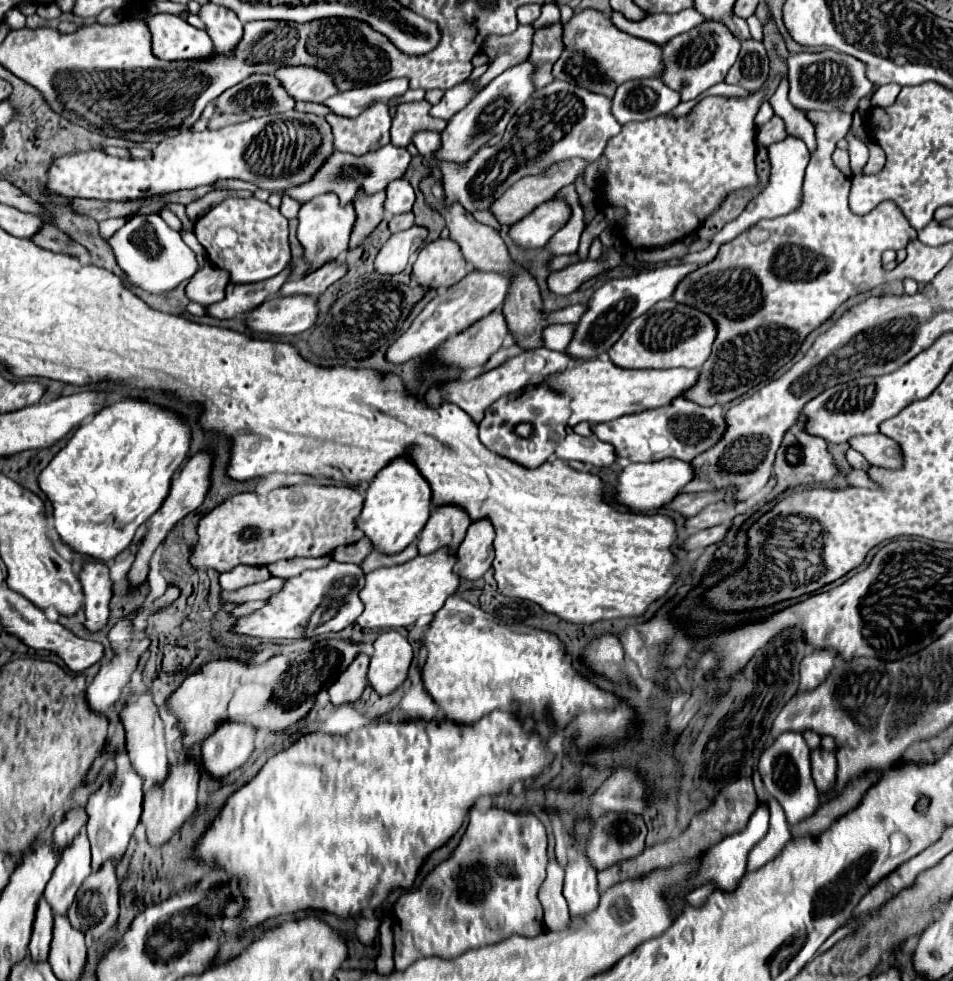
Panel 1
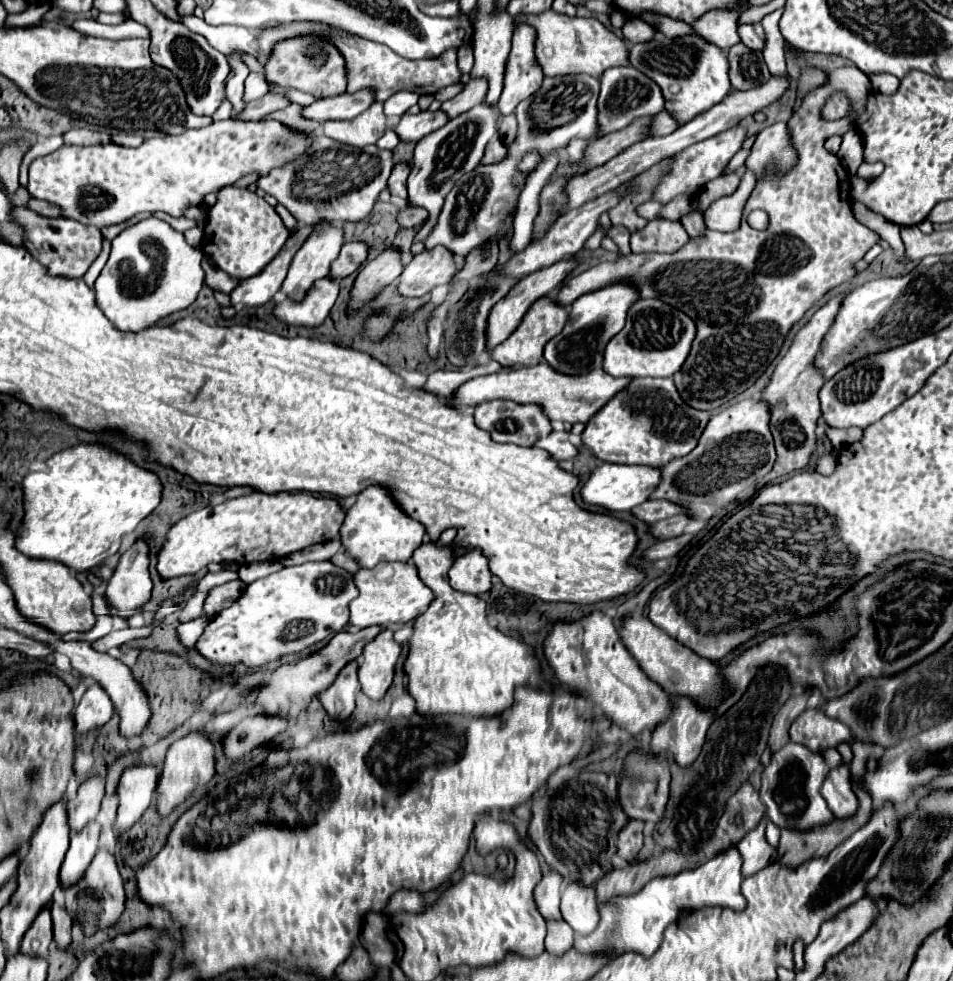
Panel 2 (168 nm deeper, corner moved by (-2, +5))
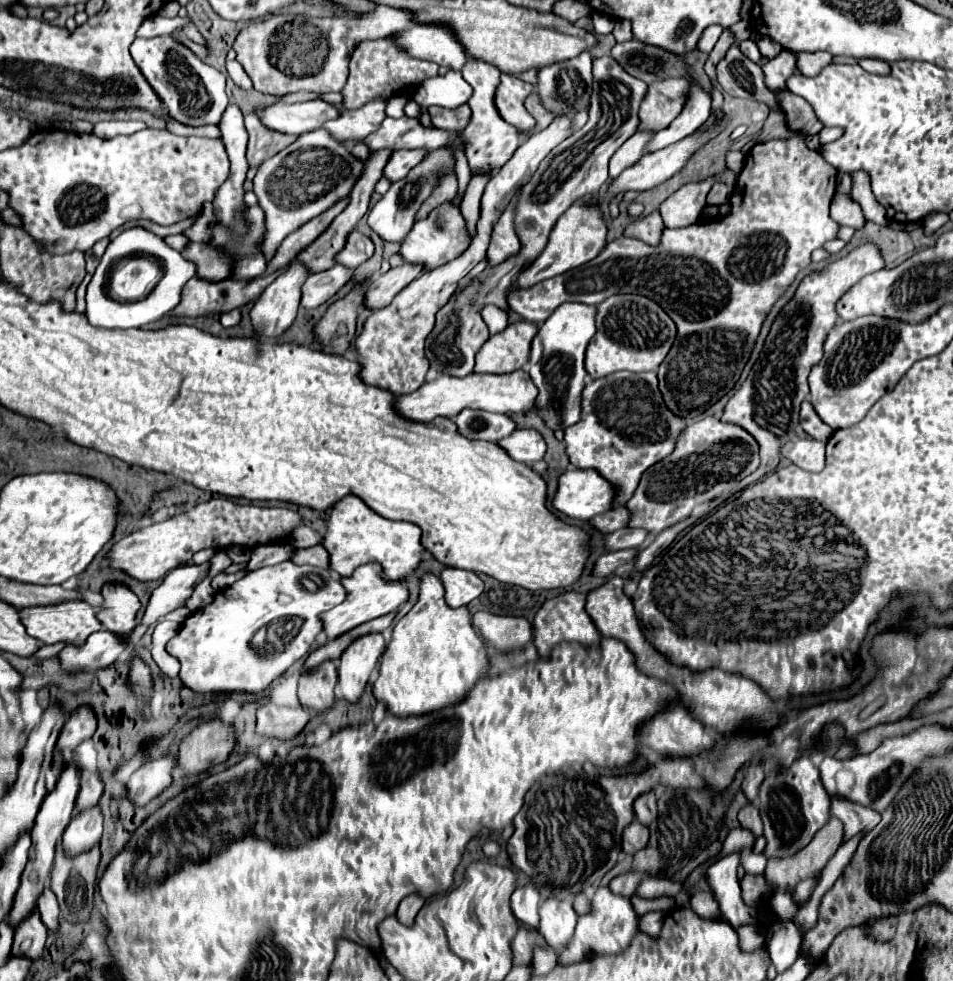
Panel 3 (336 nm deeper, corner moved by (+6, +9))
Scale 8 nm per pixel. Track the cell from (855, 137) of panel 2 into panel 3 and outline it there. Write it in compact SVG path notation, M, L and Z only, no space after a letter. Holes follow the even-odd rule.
M823 127L821 133L819 133L819 137L821 137L821 145L831 143L831 141L837 141L841 135L843 135L841 127Z

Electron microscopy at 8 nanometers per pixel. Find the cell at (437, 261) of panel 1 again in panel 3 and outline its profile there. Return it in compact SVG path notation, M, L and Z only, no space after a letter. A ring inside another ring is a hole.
M401 263L399 267L389 269L387 273L369 283L365 291L365 305L371 309L381 309L389 305L393 297L401 293L421 273L423 273L421 263Z

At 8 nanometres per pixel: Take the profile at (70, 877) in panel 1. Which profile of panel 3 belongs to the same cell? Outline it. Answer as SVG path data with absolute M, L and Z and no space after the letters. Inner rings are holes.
M97 807L89 811L77 813L69 827L63 833L61 849L65 855L81 855L81 851L89 851L93 845L99 843L103 831L103 817Z

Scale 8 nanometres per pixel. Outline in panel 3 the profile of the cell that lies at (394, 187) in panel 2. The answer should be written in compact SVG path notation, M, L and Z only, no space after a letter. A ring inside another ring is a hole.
M399 149L393 151L393 155L389 157L389 163L385 165L383 175L395 183L399 179L403 179L423 157L425 157L425 149Z

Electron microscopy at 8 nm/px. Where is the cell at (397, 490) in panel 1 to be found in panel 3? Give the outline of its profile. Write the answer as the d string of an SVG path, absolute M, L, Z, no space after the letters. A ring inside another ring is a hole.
M357 495L343 497L331 511L329 527L323 537L323 547L329 551L331 569L341 577L349 577L359 565L377 561L383 565L387 579L403 579L413 571L421 557L421 529L407 521L391 521L377 515L371 507L367 507Z

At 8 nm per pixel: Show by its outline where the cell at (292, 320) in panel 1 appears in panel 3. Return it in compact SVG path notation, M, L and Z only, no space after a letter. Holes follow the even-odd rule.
M333 265L327 271L311 273L303 285L303 309L315 309L329 301L347 281L351 279L351 269L343 265Z

